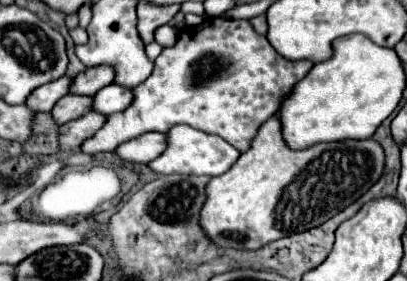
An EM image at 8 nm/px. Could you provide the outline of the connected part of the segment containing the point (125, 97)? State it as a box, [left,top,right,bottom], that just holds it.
[91,84,133,116]

